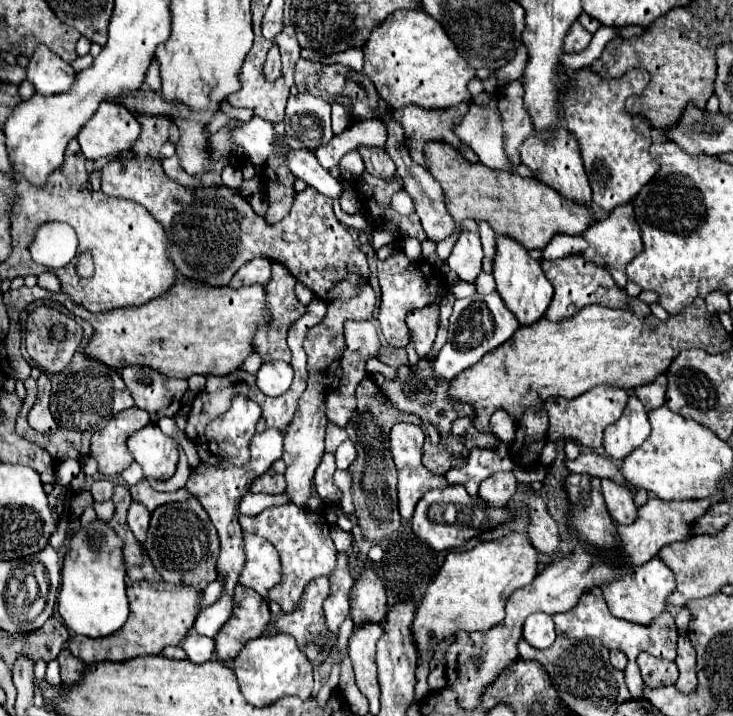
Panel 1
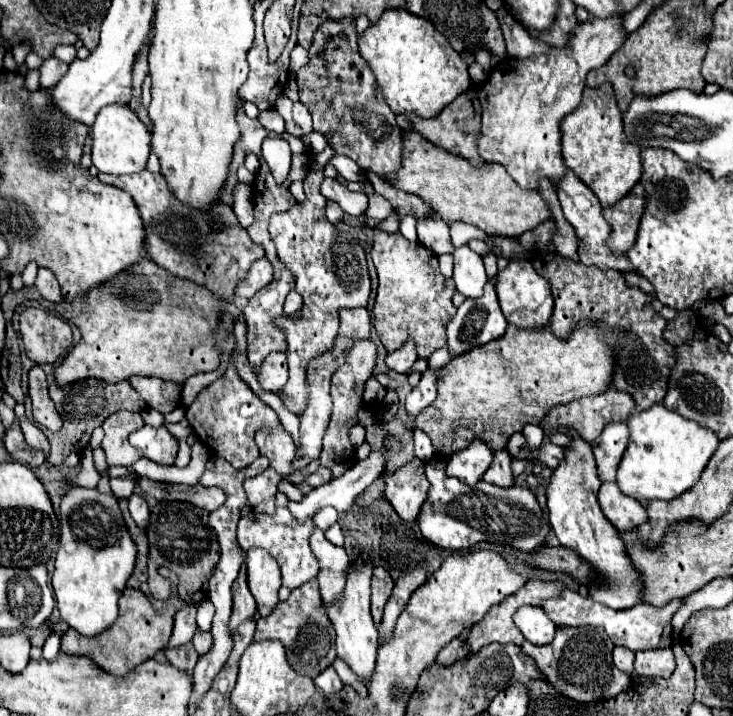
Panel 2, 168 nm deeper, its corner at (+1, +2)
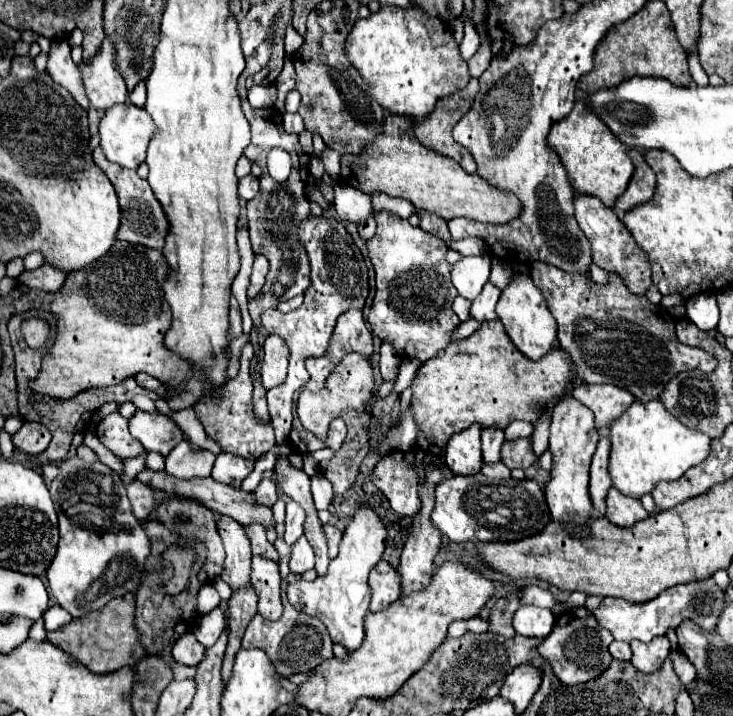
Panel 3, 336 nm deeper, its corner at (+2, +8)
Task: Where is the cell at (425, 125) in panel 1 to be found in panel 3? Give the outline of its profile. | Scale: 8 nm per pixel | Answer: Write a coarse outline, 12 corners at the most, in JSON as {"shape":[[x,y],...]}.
{"shape":[[478,80],[438,100],[432,114],[414,122],[424,146],[456,160],[466,172],[476,162],[452,138],[470,110]]}

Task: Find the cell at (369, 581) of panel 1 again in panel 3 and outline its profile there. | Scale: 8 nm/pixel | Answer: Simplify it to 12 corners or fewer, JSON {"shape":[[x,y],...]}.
{"shape":[[386,560],[369,574],[370,612],[400,598],[400,576]]}

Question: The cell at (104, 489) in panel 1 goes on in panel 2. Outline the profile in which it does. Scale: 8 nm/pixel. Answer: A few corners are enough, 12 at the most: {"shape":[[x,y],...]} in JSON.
{"shape":[[137,474],[111,478],[117,498],[129,498],[135,490]]}

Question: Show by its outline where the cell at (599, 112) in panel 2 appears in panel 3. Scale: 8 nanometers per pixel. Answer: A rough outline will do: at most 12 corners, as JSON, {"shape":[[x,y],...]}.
{"shape":[[588,96],[552,126],[548,144],[574,192],[606,206],[626,190],[628,148]]}

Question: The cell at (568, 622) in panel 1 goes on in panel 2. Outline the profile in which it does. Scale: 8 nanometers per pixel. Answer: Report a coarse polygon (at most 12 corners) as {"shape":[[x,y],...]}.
{"shape":[[563,590],[541,604],[555,626],[599,626],[633,652],[671,646],[667,606],[611,610]]}

